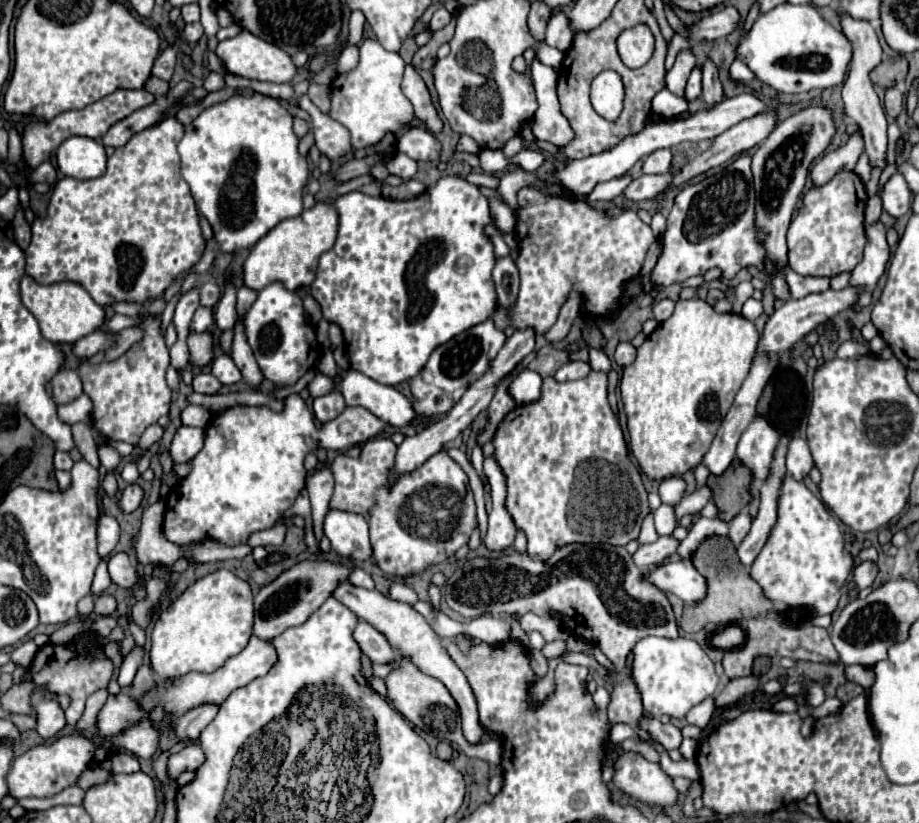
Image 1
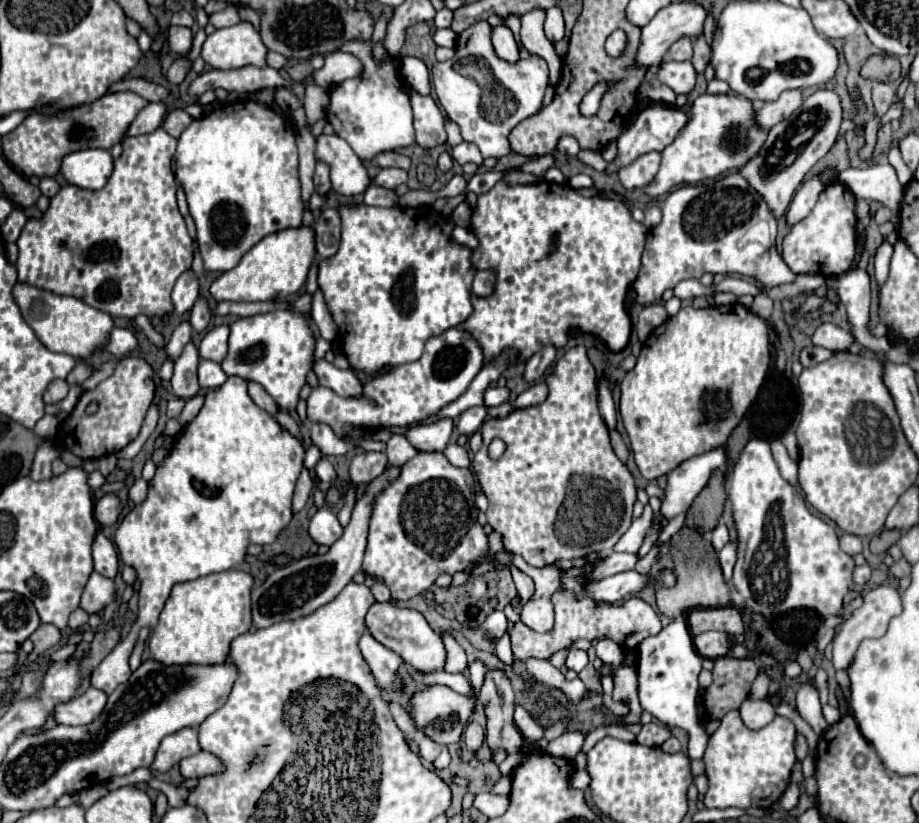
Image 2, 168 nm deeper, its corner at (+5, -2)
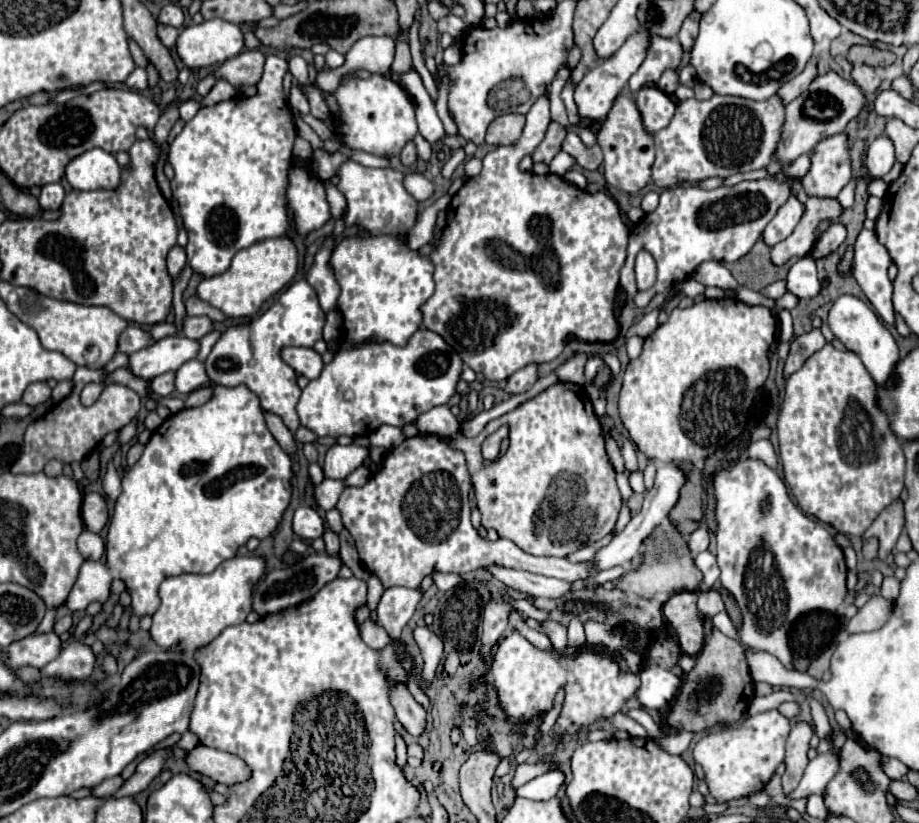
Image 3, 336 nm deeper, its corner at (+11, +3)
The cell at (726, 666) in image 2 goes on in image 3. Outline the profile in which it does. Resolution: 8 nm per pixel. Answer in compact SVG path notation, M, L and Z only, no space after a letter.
M713 629L711 637L705 641L701 653L697 655L697 665L687 673L687 683L683 681L681 693L677 693L673 709L665 715L669 727L677 731L701 733L717 723L735 723L747 711L753 697L753 679L747 671L743 647Z

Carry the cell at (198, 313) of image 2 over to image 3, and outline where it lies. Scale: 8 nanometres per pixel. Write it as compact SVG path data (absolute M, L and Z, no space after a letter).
M187 317L183 325L183 335L189 339L201 339L211 329L213 329L213 323L209 317Z

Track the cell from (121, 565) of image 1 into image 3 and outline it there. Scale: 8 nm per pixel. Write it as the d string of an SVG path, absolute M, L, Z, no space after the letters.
M85 529L85 531L79 535L77 547L79 547L79 553L81 553L87 561L101 561L103 553L105 553L105 543L103 543L103 539L101 539L97 533L89 531L89 529Z

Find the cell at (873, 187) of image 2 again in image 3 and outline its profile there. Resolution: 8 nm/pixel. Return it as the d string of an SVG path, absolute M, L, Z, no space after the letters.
M885 135L877 137L869 145L869 151L867 151L867 171L869 171L871 179L881 179L883 175L887 175L891 171L893 163L895 163L893 143Z

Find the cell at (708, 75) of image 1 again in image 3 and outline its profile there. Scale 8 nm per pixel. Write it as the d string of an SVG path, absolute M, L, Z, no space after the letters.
M693 11L685 19L685 23L683 23L683 27L681 27L679 35L677 35L677 39L681 41L681 47L683 47L685 53L689 53L693 49L693 43L695 43L695 37L697 37L697 29L699 29L699 17L701 15L697 11Z

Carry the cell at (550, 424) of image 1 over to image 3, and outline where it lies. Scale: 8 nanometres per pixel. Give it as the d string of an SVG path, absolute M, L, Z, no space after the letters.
M559 381L513 409L513 415L509 413L501 419L501 425L509 425L509 447L505 455L487 463L485 471L469 469L477 507L481 505L483 527L493 527L499 537L513 541L517 547L525 549L525 553L543 557L565 557L611 533L623 501L615 481L615 469L605 455L603 429L593 413L587 391L575 383Z

